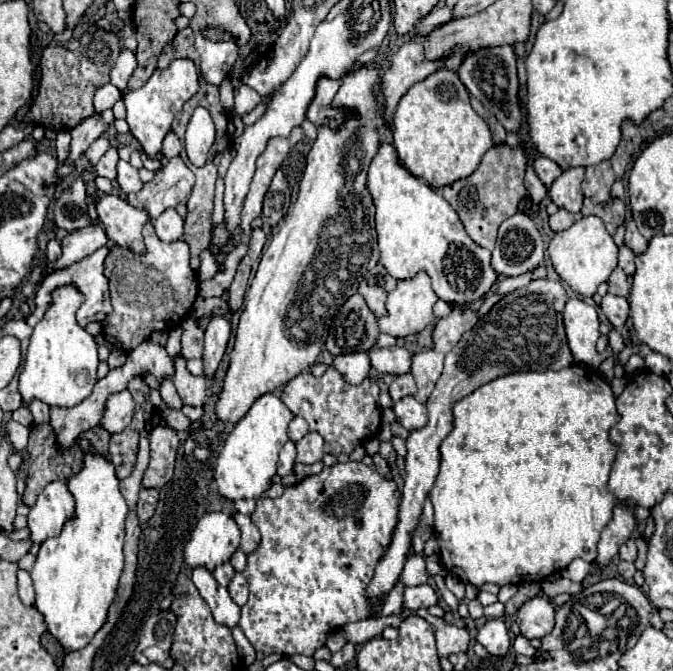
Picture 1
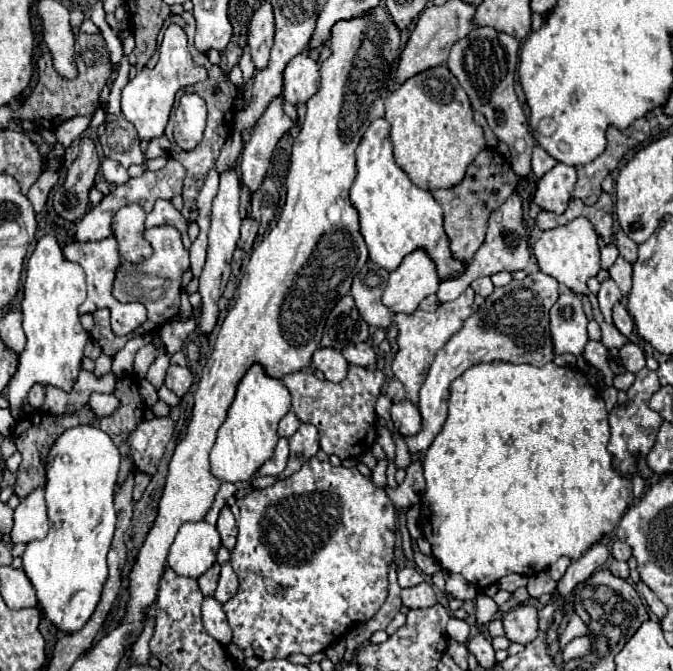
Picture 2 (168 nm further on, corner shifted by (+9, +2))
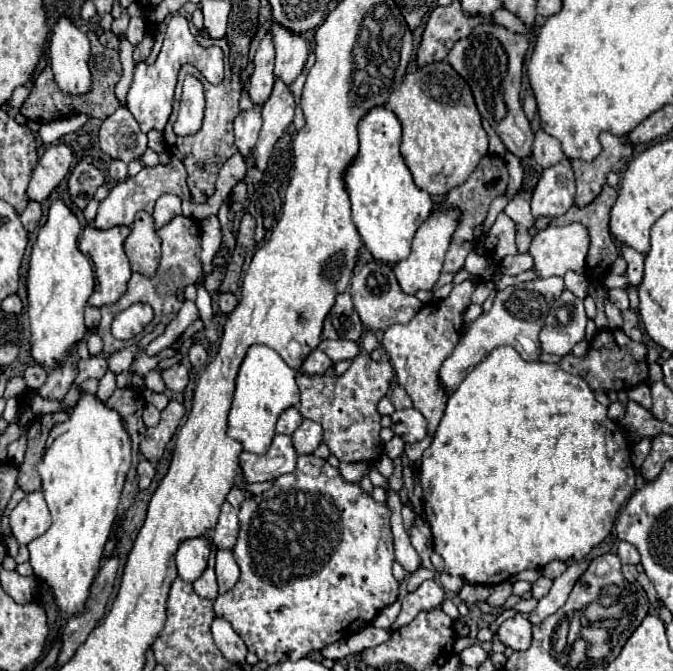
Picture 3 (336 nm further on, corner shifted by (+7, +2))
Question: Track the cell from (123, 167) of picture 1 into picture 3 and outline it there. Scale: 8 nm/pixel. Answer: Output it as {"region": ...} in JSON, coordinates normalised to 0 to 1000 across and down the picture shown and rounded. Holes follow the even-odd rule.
{"region":[[[168,237],[165,246],[162,246],[162,261],[171,267],[171,270],[186,270],[189,267],[189,246],[177,237]]]}

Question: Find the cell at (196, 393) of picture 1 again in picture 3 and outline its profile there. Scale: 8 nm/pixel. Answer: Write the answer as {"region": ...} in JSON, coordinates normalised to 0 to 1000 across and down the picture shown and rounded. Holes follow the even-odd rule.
{"region":[[[269,541],[266,544],[257,544],[257,547],[245,550],[245,553],[239,553],[239,562],[242,562],[248,580],[254,580],[260,586],[272,583],[278,577],[278,571],[281,571],[281,553]]]}

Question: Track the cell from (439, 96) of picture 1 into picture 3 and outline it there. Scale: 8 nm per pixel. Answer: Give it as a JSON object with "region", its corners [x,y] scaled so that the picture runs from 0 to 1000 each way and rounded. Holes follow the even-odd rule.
{"region":[[[661,91],[637,94],[614,109],[605,109],[596,130],[581,139],[575,159],[590,168],[599,186],[596,231],[602,234],[602,243],[614,258],[617,276],[634,285],[640,294],[655,294],[673,279],[688,276],[694,264],[703,258],[703,252],[712,246],[712,240],[724,231],[724,198],[715,189],[715,171],[703,151],[703,139],[694,121]]]}

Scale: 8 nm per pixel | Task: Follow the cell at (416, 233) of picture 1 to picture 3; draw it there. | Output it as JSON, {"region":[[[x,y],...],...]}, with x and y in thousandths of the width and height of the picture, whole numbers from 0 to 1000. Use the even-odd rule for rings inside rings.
{"region":[[[560,156],[533,180],[533,228],[513,255],[513,282],[522,297],[522,329],[527,332],[539,365],[569,392],[593,392],[611,377],[611,356],[620,338],[643,311],[640,291],[626,285],[611,264],[593,225],[596,180],[575,159]]]}

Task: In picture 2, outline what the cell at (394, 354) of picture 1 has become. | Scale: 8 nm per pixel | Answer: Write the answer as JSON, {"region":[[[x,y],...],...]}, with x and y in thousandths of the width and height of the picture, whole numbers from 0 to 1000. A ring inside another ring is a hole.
{"region":[[[548,511],[519,514],[516,520],[510,520],[510,529],[522,544],[533,544],[533,547],[548,547],[560,541],[560,523]]]}

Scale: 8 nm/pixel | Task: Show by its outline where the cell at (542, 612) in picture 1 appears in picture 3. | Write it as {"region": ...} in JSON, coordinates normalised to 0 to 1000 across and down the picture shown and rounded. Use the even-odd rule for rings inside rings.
{"region":[[[768,914],[744,928],[738,949],[750,964],[759,964],[762,970],[780,970],[789,964],[789,928]]]}

